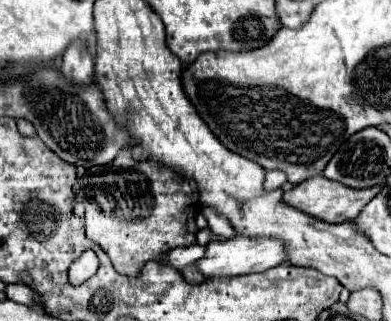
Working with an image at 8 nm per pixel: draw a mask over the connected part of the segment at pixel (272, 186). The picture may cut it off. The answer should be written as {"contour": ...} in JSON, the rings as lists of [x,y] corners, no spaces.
{"contour":[[[269,170],[267,174],[265,174],[265,182],[263,182],[263,188],[269,192],[269,190],[277,190],[277,188],[281,188],[281,184],[285,184],[287,182],[287,178],[285,178],[285,174],[281,172],[281,170]]]}

